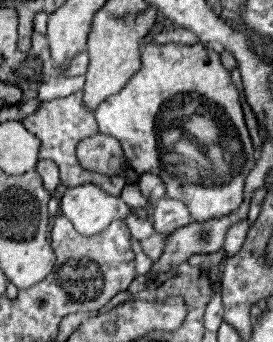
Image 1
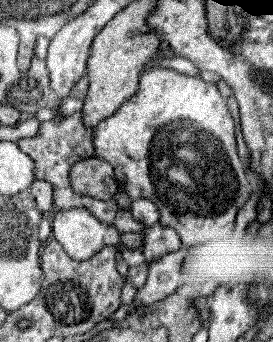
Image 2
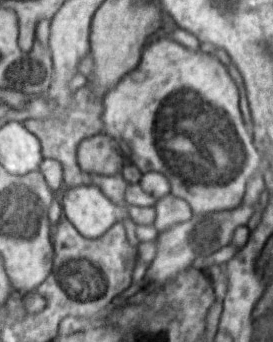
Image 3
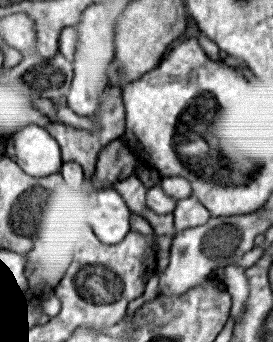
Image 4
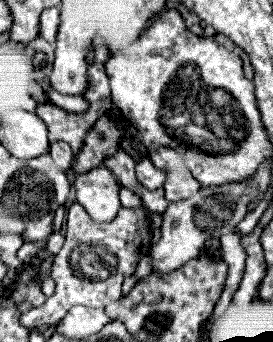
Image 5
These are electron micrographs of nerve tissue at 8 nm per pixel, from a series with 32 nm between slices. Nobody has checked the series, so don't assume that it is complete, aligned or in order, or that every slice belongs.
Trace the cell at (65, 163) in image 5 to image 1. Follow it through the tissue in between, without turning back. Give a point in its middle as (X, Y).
(50, 174)

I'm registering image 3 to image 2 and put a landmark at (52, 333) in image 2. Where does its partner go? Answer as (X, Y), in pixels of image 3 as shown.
(67, 311)

